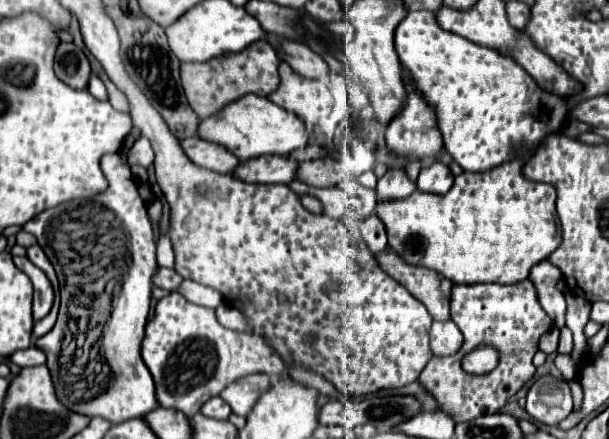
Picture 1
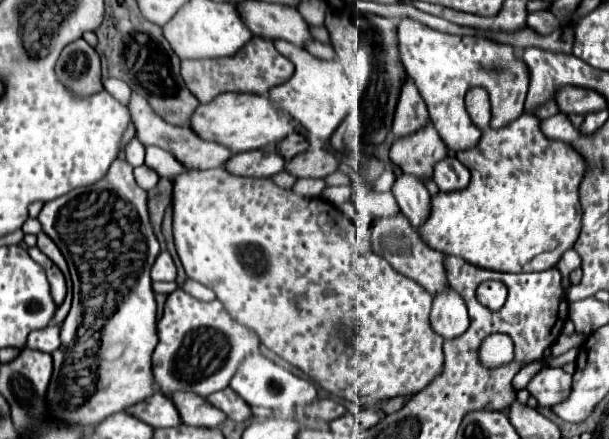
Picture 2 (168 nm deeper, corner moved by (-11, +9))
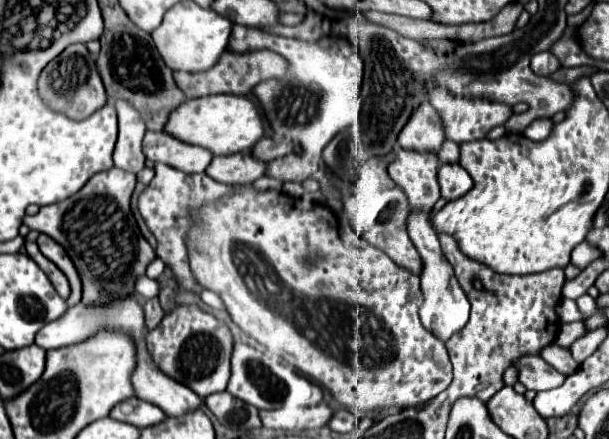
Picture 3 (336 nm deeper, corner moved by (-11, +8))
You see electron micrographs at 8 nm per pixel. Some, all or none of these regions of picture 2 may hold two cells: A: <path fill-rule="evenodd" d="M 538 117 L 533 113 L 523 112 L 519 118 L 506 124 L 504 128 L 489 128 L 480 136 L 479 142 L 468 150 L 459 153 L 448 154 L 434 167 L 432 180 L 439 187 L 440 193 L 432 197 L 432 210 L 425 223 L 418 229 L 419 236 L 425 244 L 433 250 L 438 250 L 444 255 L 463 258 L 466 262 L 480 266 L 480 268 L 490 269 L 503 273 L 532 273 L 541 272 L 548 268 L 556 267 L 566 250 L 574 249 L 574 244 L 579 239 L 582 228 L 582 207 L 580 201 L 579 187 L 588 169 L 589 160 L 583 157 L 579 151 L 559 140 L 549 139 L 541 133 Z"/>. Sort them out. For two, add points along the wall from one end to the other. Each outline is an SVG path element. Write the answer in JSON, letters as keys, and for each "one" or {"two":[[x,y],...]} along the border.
{"A":{"two":[[455,154],[468,169],[469,181],[463,189],[440,192]]}}

